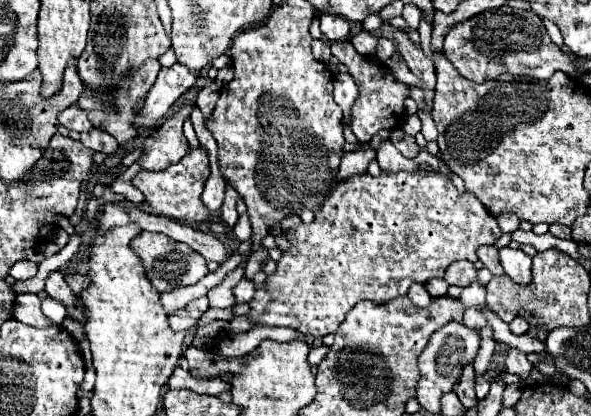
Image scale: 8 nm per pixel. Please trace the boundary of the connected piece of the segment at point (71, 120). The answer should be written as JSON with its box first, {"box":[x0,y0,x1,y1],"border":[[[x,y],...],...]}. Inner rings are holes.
{"box":[58,105,92,133],"border":[[[72,105],[72,107],[64,109],[64,111],[58,115],[58,121],[60,121],[60,125],[64,125],[66,129],[78,131],[78,133],[84,133],[84,131],[90,131],[90,129],[92,129],[92,123],[90,123],[88,117],[84,115],[84,111],[78,111],[78,105]]]}

